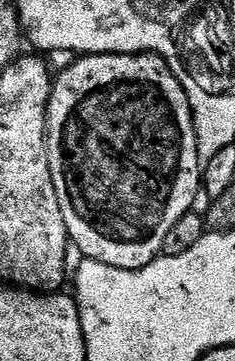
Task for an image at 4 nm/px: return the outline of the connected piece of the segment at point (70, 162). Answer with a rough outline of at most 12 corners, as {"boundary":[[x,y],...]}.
{"boundary":[[83,55],[46,110],[85,258],[139,271],[195,206],[187,88]]}

